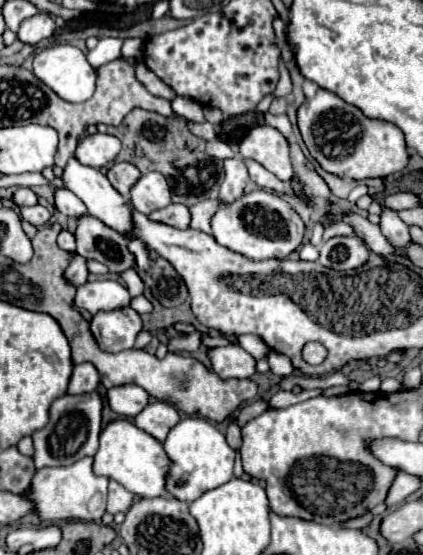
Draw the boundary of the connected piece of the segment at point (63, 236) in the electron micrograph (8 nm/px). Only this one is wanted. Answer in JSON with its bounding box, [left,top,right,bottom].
[57,230,75,252]

